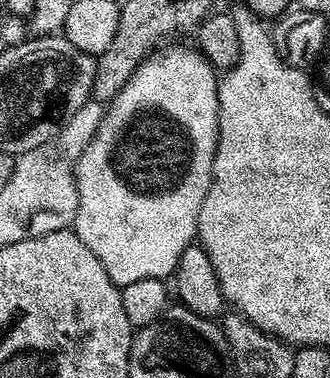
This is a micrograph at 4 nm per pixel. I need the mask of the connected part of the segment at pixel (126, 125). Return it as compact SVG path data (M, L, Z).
M168 43L157 48L141 65L136 68L134 75L112 98L106 112L100 118L100 126L96 137L82 151L82 155L76 164L76 186L78 187L78 211L74 222L74 231L98 255L102 267L106 267L106 275L110 275L112 282L118 286L126 283L134 283L137 279L150 279L158 277L168 279L176 272L176 264L186 251L186 247L197 240L196 228L198 227L198 211L202 211L202 199L206 199L206 191L210 191L212 182L212 164L216 154L218 141L218 73L212 68L212 64L200 54L195 47L187 49L180 43Z

